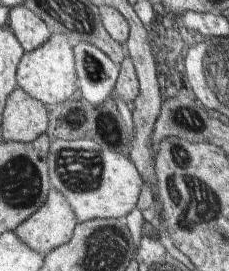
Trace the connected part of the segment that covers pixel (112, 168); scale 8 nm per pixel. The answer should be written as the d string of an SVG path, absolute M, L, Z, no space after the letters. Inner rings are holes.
M92 139L51 140L48 173L51 185L71 205L77 221L95 218L119 218L136 208L143 179L129 156L103 149Z

